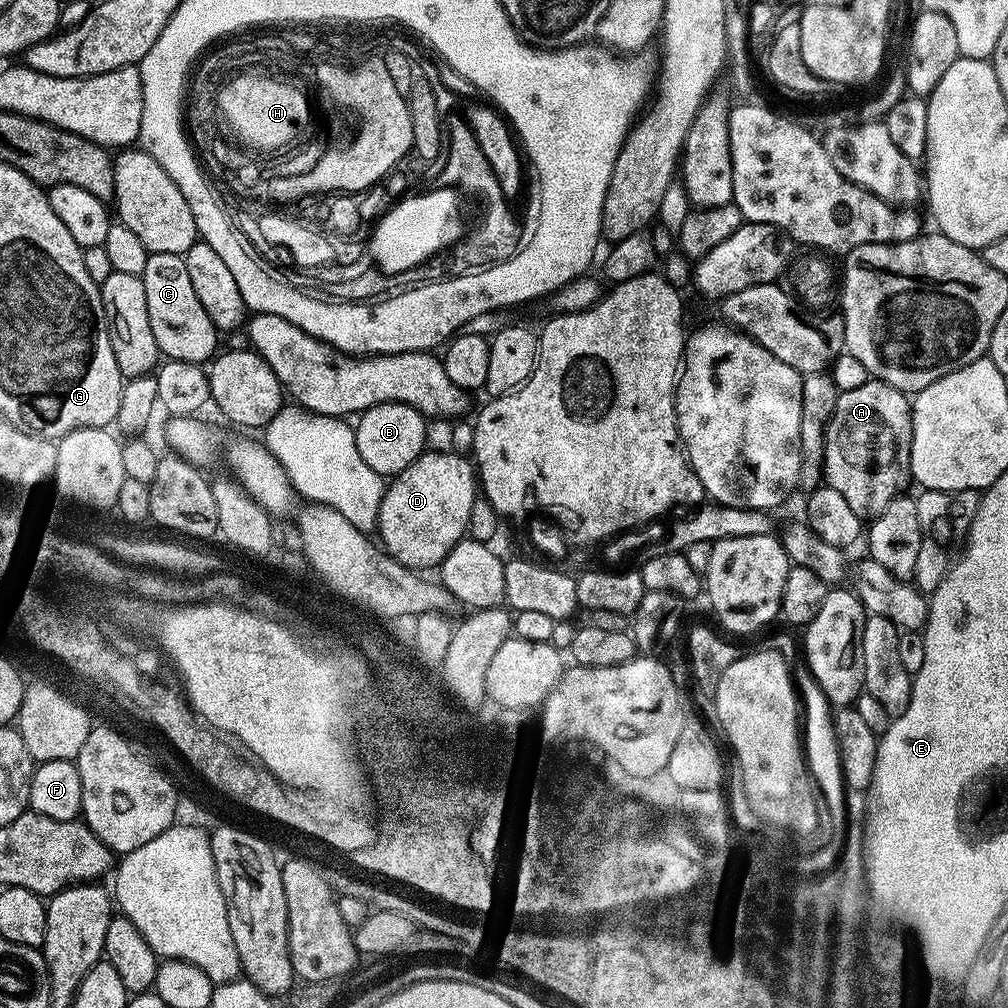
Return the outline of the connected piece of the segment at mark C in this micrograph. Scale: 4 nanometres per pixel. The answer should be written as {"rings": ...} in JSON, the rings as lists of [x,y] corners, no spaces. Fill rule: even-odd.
{"rings":[[[161,252],[151,253],[143,277],[146,286],[146,310],[150,314],[150,330],[154,330],[154,342],[158,342],[161,353],[167,359],[191,364],[203,365],[211,361],[218,352],[218,333],[206,310],[202,310],[198,294],[194,294],[194,286],[190,283],[190,273],[186,271],[184,257]]]}

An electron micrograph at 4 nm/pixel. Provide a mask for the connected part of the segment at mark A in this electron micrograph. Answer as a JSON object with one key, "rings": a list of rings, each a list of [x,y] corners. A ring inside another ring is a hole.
{"rings":[[[869,378],[858,390],[840,393],[824,439],[824,480],[862,518],[881,516],[912,480],[910,400],[894,386]]]}

